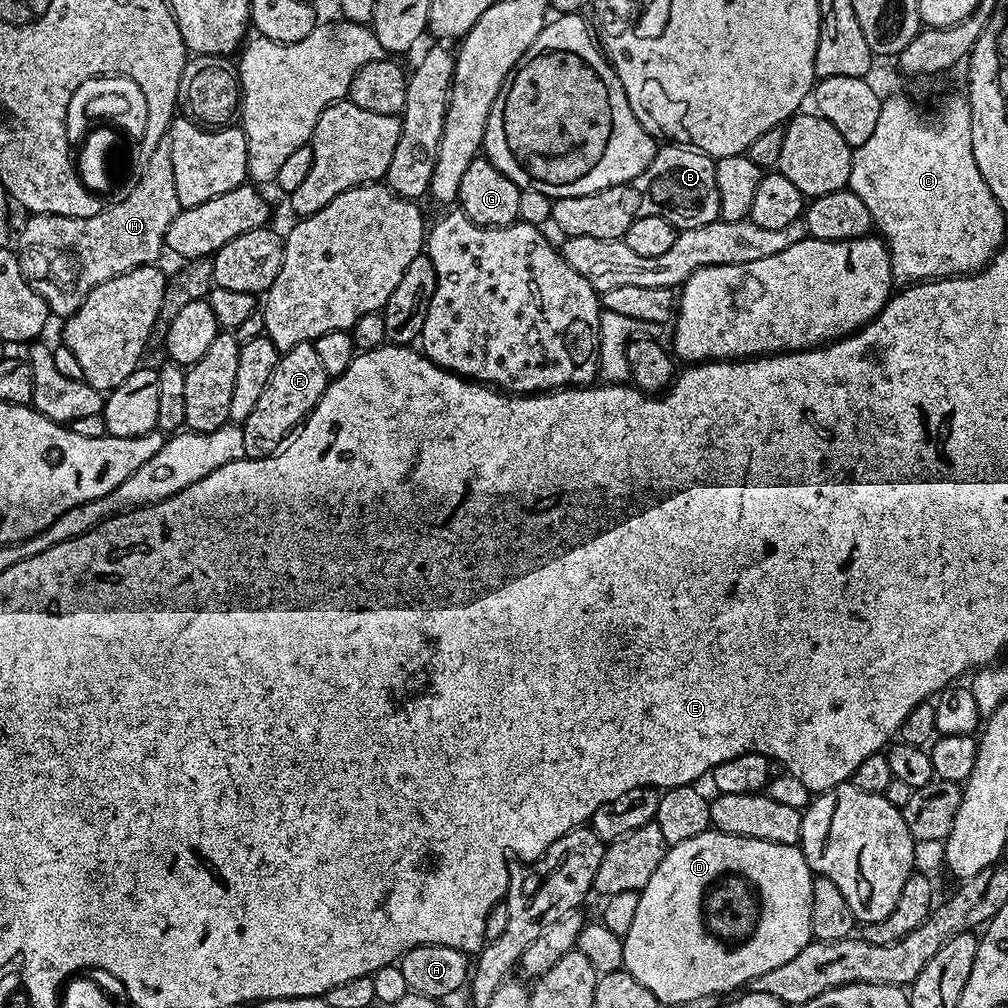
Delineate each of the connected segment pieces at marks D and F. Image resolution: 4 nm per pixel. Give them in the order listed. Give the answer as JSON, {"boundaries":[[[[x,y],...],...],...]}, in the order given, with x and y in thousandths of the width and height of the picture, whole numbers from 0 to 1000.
{"boundaries":[[[[703,823],[688,831],[681,831],[681,835],[666,838],[657,851],[657,859],[649,863],[649,871],[635,885],[633,907],[629,907],[629,916],[618,929],[619,958],[618,963],[624,964],[630,972],[637,974],[645,986],[656,997],[670,998],[673,994],[685,994],[685,990],[697,988],[714,988],[718,984],[729,985],[737,981],[748,970],[760,966],[776,954],[784,954],[792,942],[796,942],[807,932],[804,919],[804,899],[806,898],[806,870],[808,866],[798,854],[798,846],[789,837],[769,837],[763,833],[749,833],[743,829],[725,829],[719,825]]],[[[313,340],[291,341],[283,349],[286,350],[275,356],[272,371],[268,371],[268,379],[262,381],[260,395],[256,395],[252,407],[248,407],[248,415],[240,418],[244,438],[242,450],[247,456],[273,452],[306,416],[325,386],[327,375],[315,355]]]]}

